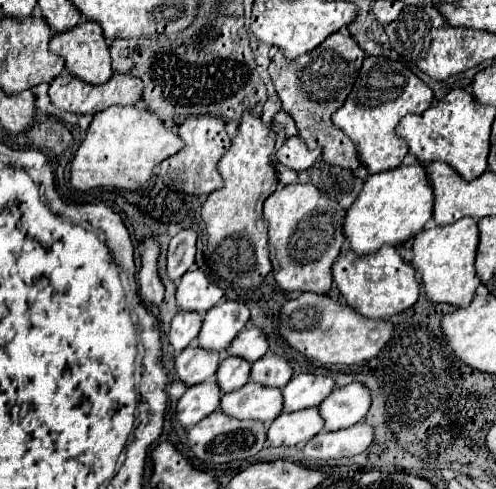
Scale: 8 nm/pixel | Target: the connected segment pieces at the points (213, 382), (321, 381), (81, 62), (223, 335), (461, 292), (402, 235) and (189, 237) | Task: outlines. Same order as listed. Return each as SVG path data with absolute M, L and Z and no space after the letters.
M209 379L205 383L193 385L187 389L187 393L179 399L177 403L177 421L185 427L191 429L197 425L203 417L219 409L219 399L221 399L221 389L217 385L217 379Z
M299 373L283 389L285 399L285 413L319 407L321 401L335 389L335 381L329 375L313 375L313 373Z
M81 21L73 29L53 35L53 39L49 43L49 49L65 59L65 69L71 75L75 75L75 77L79 77L79 79L83 79L91 85L103 85L113 75L107 39L103 37L101 25L95 23L95 21Z
M223 301L207 311L197 343L203 349L225 351L249 321L249 309L239 301Z
M463 217L447 227L423 229L413 241L413 261L411 265L421 271L421 281L431 301L449 303L465 307L473 301L475 289L479 287L479 277L475 273L475 255L479 245L479 227L473 217Z
M399 165L395 169L371 175L357 201L347 209L345 237L355 253L375 253L381 245L401 245L419 233L433 217L433 187L427 179L425 165Z
M193 227L181 229L169 243L167 251L167 275L177 281L195 263L197 231Z

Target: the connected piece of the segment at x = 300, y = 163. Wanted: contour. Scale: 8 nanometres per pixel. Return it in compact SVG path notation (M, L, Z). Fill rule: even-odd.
M299 135L289 137L283 147L277 151L277 161L289 169L295 171L303 171L309 169L311 165L317 163L317 159L321 157L321 147L317 149L307 149L305 141Z

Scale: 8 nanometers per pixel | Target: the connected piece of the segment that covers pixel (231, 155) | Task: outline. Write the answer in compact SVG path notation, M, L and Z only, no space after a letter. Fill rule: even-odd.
M245 111L237 129L237 135L231 139L229 151L221 157L217 163L219 173L223 175L225 183L221 189L209 193L207 201L201 207L201 217L207 229L207 247L209 247L209 261L213 269L229 283L235 283L243 289L257 287L265 275L271 271L269 251L267 251L267 223L263 219L263 201L277 189L277 171L271 161L271 153L275 149L275 129L271 125L265 125L261 121L261 115L255 115L253 111Z

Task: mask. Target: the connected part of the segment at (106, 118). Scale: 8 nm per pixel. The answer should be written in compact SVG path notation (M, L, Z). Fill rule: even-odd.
M113 105L97 113L87 129L85 141L71 161L71 185L75 189L119 187L139 189L153 175L153 169L167 157L183 149L183 141L163 121L139 105Z

